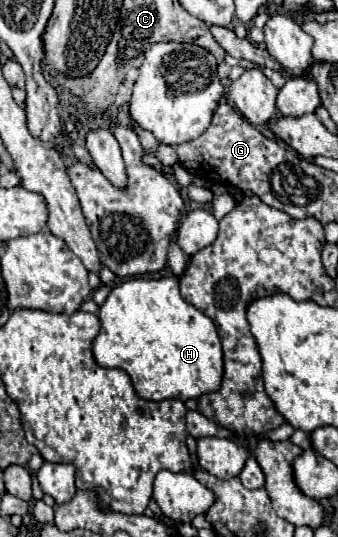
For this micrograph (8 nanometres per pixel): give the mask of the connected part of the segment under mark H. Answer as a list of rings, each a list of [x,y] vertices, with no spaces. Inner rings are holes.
[[[178,277],[126,279],[110,291],[98,317],[102,327],[92,341],[94,359],[100,367],[126,371],[138,397],[186,401],[220,389],[224,371],[216,325],[180,297]]]

